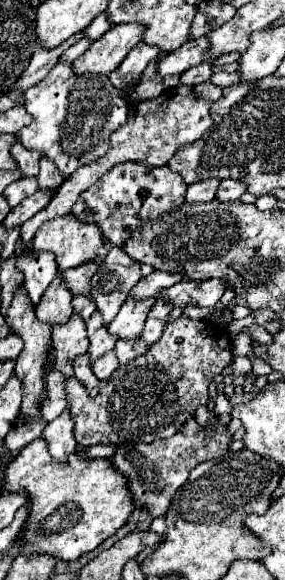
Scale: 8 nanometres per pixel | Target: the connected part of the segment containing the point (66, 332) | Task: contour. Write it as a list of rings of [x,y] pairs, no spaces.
[[[71,315],[67,325],[53,327],[53,353],[55,353],[55,371],[61,371],[67,379],[73,377],[73,359],[87,353],[87,331],[79,315]]]

